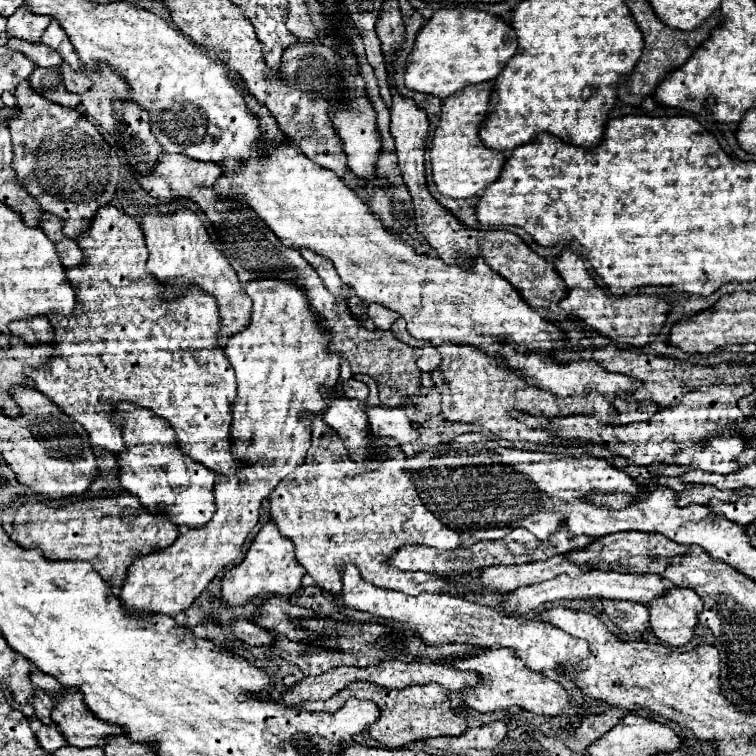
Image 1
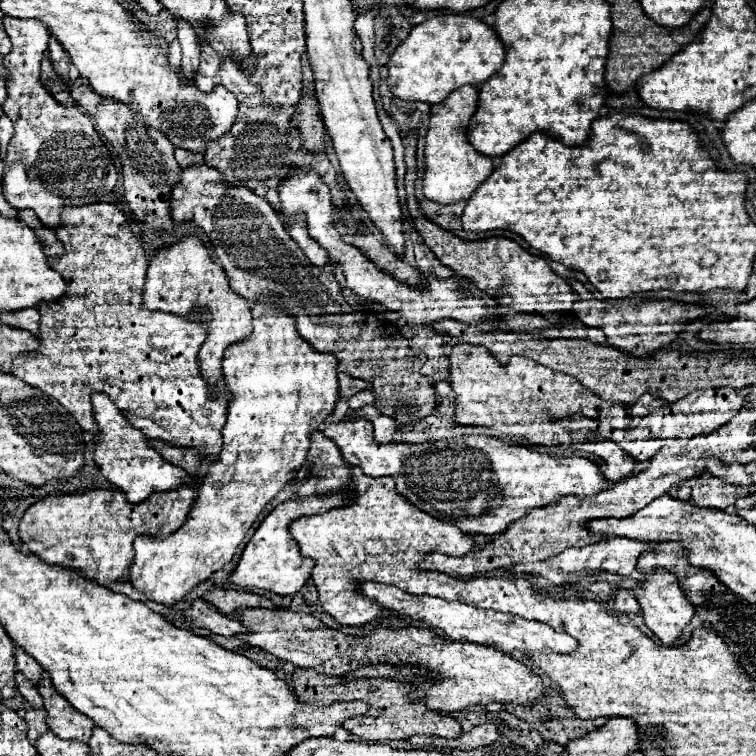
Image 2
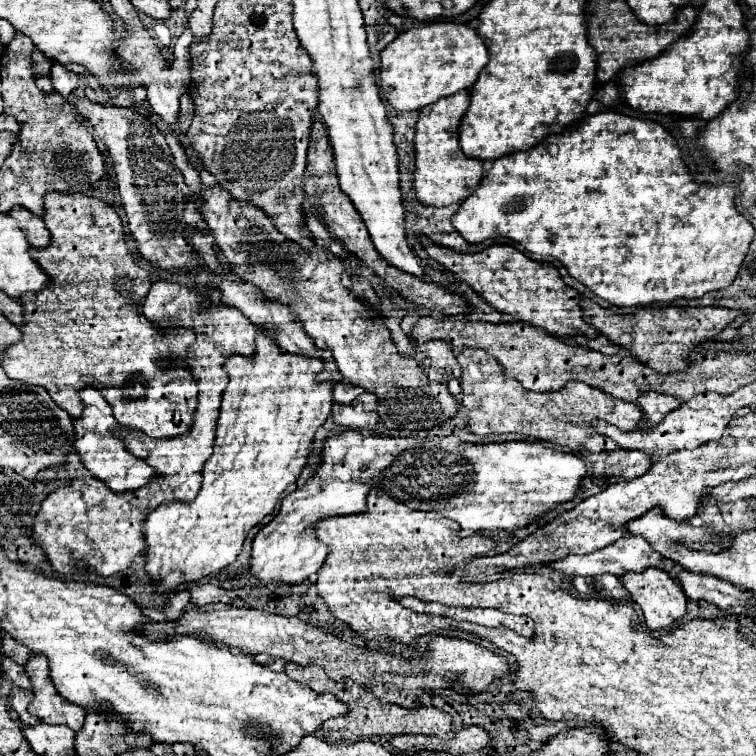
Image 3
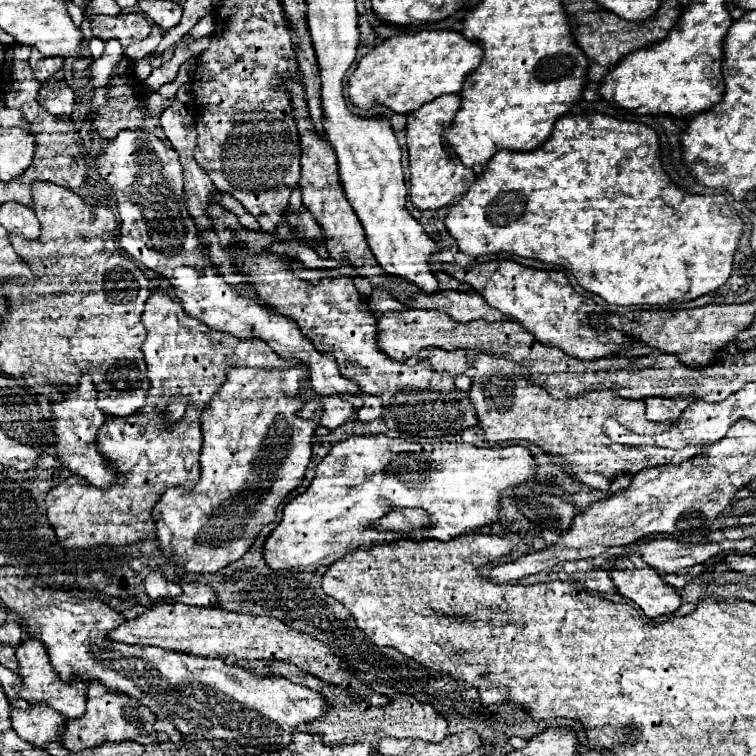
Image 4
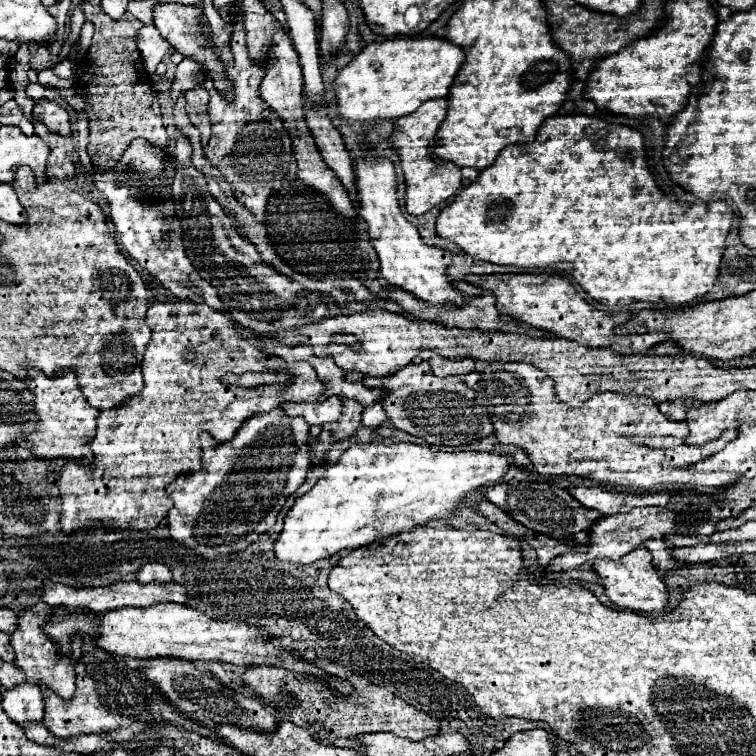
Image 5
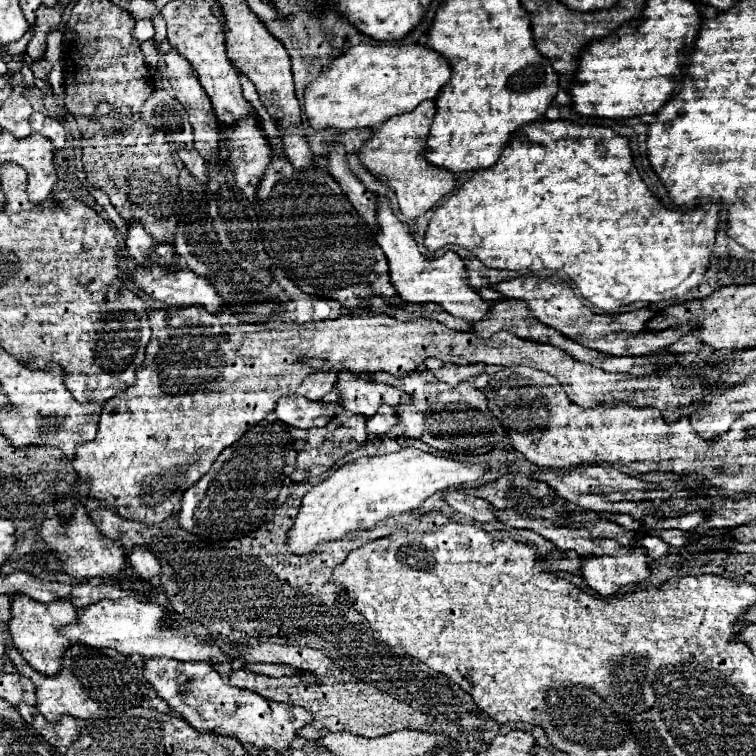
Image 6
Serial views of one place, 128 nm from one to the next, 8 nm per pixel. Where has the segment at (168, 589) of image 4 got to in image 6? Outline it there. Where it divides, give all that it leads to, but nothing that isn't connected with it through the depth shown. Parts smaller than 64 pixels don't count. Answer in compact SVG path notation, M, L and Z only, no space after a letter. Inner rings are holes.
M134 546L130 552L130 564L140 578L156 584L156 580L160 576L160 562L156 560L156 556L150 550L146 550L142 546Z

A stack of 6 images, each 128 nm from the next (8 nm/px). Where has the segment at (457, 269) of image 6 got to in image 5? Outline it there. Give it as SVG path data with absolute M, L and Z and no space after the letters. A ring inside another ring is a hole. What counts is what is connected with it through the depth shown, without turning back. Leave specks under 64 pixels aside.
M360 156L354 158L354 170L356 170L356 182L358 182L358 198L360 198L360 208L358 214L366 220L368 224L368 236L372 246L378 252L378 260L380 260L380 276L394 288L406 290L410 294L414 294L418 300L430 302L430 304L454 304L454 306L464 306L464 296L454 288L452 278L448 276L448 266L452 264L452 254L448 250L440 250L440 248L430 248L422 242L416 226L412 226L400 206L398 206L398 196L396 196L396 172L390 160L380 158L376 160L374 156Z

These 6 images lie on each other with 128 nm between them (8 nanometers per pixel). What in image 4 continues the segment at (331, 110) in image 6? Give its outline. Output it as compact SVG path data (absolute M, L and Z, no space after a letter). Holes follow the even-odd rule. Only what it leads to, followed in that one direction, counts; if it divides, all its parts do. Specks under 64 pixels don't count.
M418 30L408 36L398 34L360 58L356 70L348 76L348 98L360 110L386 106L396 114L410 114L438 96L458 94L480 58L480 46L460 36L460 32Z

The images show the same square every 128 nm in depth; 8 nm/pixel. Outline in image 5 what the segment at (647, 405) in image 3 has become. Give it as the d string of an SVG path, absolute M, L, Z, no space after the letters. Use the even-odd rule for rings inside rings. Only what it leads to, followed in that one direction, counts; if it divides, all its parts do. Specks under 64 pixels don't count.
M662 402L658 408L672 420L684 420L684 416L686 416L686 408L678 402Z

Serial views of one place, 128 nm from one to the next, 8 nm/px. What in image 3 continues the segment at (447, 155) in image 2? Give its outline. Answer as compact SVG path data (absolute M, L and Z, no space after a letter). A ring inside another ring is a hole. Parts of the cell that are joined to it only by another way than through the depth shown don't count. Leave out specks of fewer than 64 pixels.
M460 90L448 98L440 98L438 104L424 106L416 122L414 136L414 154L416 154L416 172L414 172L414 192L420 204L424 206L450 206L454 202L466 200L480 184L484 170L482 162L466 158L458 142L458 126L462 114L466 114L470 96L466 90Z

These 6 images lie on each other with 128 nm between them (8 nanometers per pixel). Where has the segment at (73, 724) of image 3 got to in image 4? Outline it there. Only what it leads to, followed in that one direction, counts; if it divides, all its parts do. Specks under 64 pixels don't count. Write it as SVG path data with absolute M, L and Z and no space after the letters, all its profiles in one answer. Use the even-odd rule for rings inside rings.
M24 638L16 646L16 658L18 658L18 676L22 680L22 698L26 698L30 704L40 704L46 702L54 710L58 710L64 718L76 718L84 714L86 708L86 684L82 680L76 682L64 682L60 676L54 672L48 652L44 644L38 638Z

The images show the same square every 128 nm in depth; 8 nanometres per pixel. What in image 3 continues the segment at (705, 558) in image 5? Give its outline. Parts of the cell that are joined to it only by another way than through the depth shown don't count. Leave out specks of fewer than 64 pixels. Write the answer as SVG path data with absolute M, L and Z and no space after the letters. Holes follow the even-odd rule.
M632 536L632 538L620 538L618 542L610 544L608 548L602 548L602 550L596 550L592 554L584 554L584 556L566 556L564 560L560 562L554 562L550 564L552 570L560 570L568 576L572 574L580 574L580 576L598 576L598 574L604 574L604 572L610 572L614 576L622 576L624 572L642 572L644 568L648 566L654 566L654 568L662 568L666 572L672 572L672 568L676 566L672 560L660 556L642 536Z

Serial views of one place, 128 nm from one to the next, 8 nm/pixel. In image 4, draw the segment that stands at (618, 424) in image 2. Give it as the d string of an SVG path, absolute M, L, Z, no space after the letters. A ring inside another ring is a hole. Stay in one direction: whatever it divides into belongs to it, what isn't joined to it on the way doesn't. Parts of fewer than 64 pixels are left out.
M476 354L474 368L482 374L474 380L470 388L470 400L476 406L480 428L490 444L500 444L506 440L526 440L538 446L542 452L552 456L562 456L560 464L566 474L591 488L616 493L625 490L632 478L642 471L650 458L656 459L656 465L680 465L688 459L702 453L702 447L687 446L682 450L661 447L630 447L613 443L604 434L604 418L598 414L596 404L588 400L588 392L576 394L566 400L552 398L542 386L526 382L524 388L512 386L514 380L498 378L498 360L490 364L488 354Z

